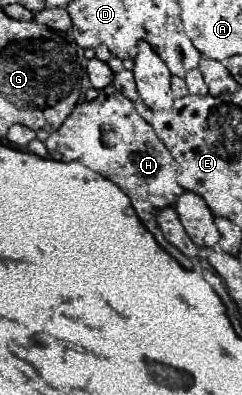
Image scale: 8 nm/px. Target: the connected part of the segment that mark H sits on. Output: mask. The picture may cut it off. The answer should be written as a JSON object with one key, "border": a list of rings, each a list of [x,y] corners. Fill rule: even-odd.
{"border":[[[115,86],[103,88],[93,102],[75,106],[69,118],[59,126],[59,130],[45,140],[45,146],[49,150],[49,158],[59,162],[77,160],[93,172],[99,172],[103,178],[115,182],[131,200],[131,208],[135,210],[143,226],[155,236],[155,242],[185,270],[195,270],[195,264],[185,258],[179,250],[169,246],[163,240],[161,230],[157,228],[157,218],[161,210],[173,206],[183,194],[183,188],[175,180],[175,160],[171,158],[163,142],[157,138],[153,128],[143,122],[141,116],[135,112],[133,102],[129,102],[129,98],[125,98]],[[105,136],[111,136],[111,142],[107,142]]]}

